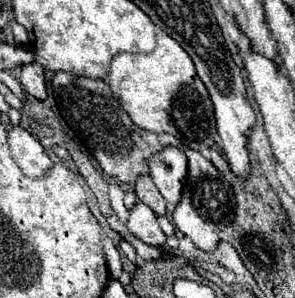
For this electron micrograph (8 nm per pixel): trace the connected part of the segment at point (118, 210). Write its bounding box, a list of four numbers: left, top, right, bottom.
[109,184,129,222]

